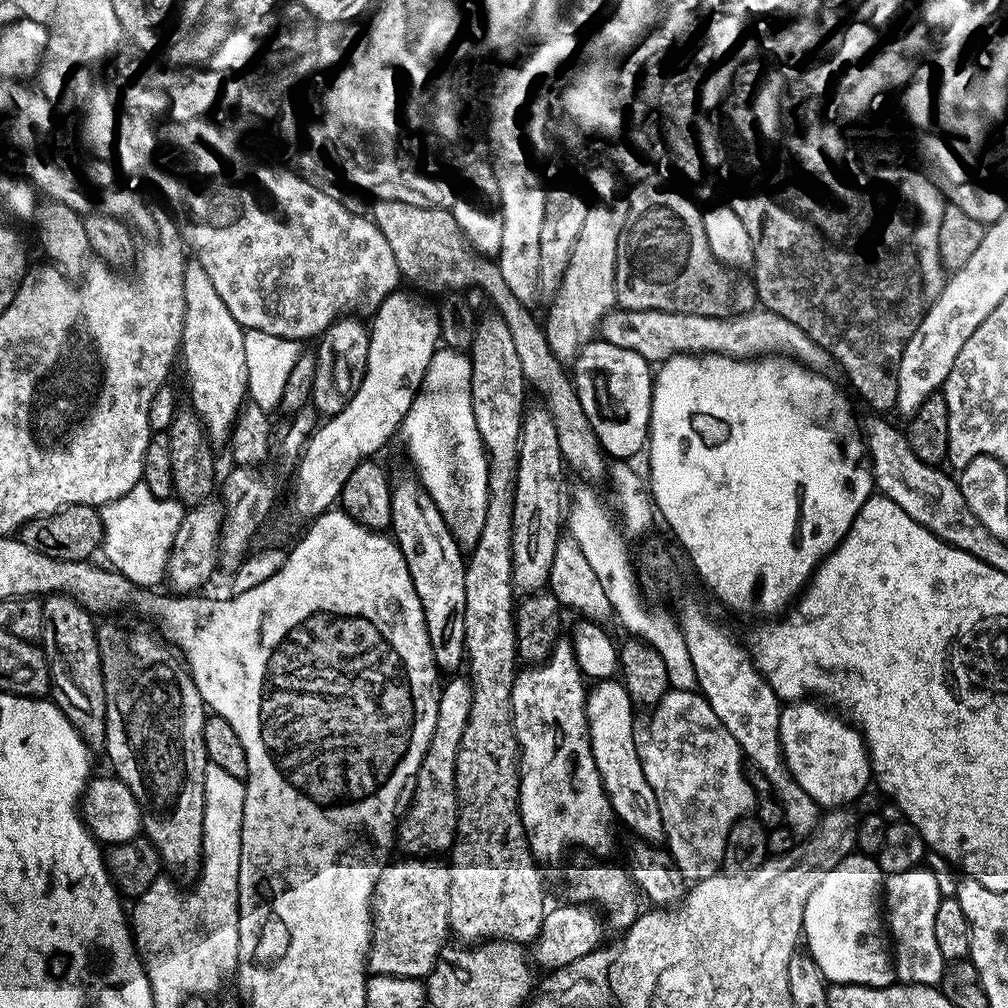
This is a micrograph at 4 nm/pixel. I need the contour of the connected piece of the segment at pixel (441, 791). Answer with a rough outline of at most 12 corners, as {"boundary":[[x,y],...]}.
{"boundary":[[456,774],[414,777],[394,836],[408,858],[447,853],[456,839]]}

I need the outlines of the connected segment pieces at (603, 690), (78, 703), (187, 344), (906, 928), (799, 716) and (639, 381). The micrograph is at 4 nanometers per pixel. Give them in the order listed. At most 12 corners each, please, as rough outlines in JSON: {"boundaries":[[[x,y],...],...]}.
{"boundaries":[[[619,679],[587,689],[588,737],[615,819],[664,840]],[[71,596],[42,601],[50,694],[101,751],[105,682],[95,625]],[[184,266],[182,364],[213,441],[248,391],[245,329]],[[928,866],[884,877],[901,984],[939,985],[940,880]],[[805,698],[781,707],[794,782],[821,809],[873,779],[863,736]],[[596,338],[578,402],[620,462],[648,443],[653,365]]]}

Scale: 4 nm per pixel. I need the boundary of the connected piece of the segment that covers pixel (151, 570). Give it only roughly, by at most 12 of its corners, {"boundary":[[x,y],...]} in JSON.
{"boundary":[[142,482],[101,507],[105,561],[159,587],[185,511]]}

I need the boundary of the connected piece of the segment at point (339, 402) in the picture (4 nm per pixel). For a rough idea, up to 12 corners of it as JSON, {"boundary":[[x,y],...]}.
{"boundary":[[363,319],[320,333],[310,404],[338,415],[366,374]]}

